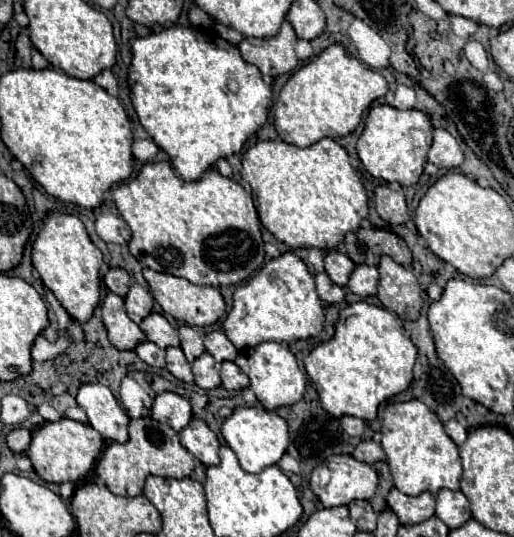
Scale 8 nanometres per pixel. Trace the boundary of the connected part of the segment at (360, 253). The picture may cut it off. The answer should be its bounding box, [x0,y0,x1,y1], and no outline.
[344,225,412,269]

